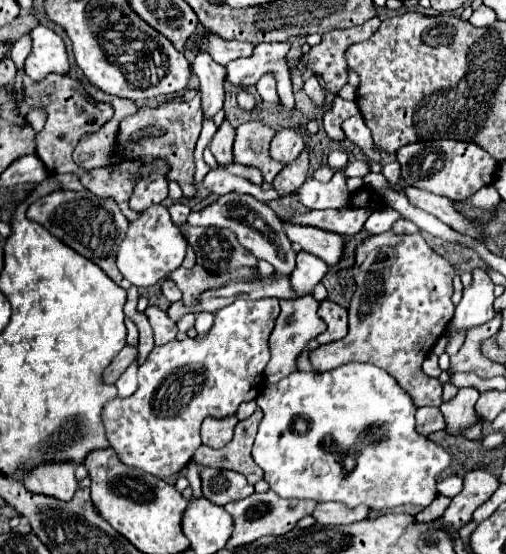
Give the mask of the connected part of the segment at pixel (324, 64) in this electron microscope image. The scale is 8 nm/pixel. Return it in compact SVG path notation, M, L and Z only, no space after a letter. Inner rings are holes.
M375 16L363 26L327 32L319 44L311 46L311 50L299 58L299 64L323 78L325 92L337 94L347 84L347 64L343 58L345 48L371 38L377 32L379 24L381 20Z

